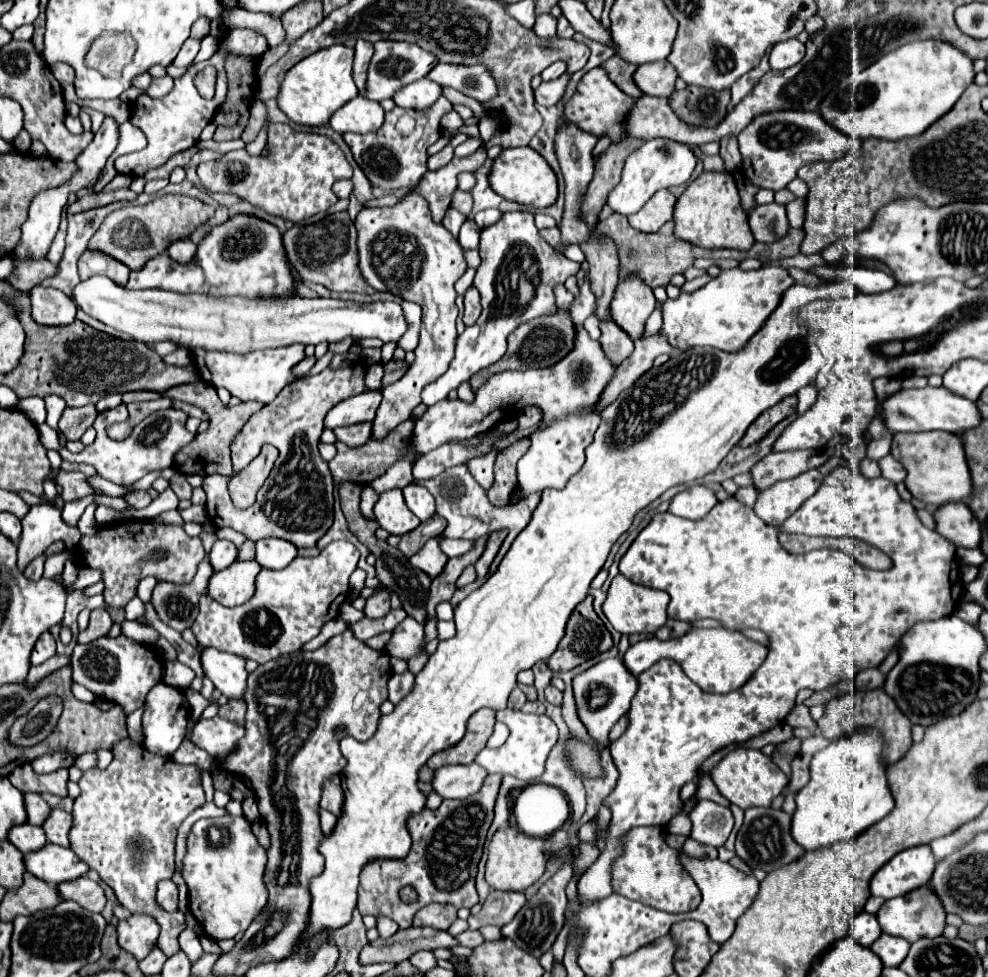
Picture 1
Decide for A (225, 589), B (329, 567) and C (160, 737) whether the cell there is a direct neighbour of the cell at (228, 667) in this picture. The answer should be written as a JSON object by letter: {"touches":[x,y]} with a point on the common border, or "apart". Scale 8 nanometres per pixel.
{"A":"apart","B":{"touches":[225,651]},"C":"apart"}

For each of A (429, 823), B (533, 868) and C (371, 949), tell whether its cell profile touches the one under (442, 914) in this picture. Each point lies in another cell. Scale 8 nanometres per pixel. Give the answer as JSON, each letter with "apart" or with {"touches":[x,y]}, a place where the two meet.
{"A":{"touches":[432,903]},"B":"apart","C":{"touches":[430,926]}}

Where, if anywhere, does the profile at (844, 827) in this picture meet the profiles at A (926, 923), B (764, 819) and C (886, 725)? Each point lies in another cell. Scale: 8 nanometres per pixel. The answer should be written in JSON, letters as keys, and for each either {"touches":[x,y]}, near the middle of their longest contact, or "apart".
{"A":"apart","B":{"touches":[794,837]},"C":{"touches":[881,735]}}

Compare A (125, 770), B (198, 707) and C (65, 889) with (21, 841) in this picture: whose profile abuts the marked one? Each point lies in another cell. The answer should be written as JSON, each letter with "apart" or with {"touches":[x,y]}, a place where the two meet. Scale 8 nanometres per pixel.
{"A":"apart","B":"apart","C":"apart"}

